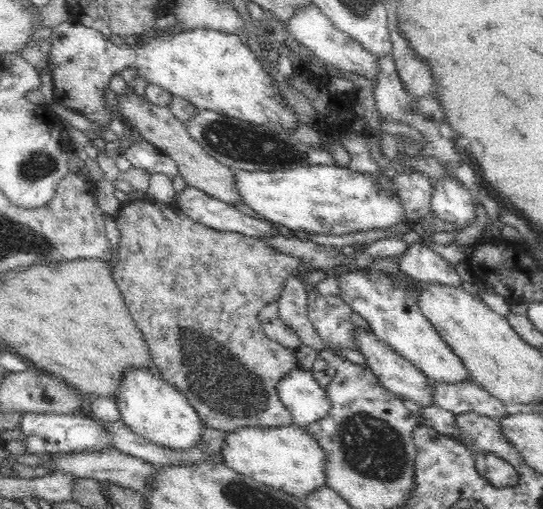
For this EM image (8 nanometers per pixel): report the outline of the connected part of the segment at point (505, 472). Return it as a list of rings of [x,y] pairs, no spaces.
[[[477,452],[475,460],[477,460],[476,469],[478,473],[485,480],[488,480],[489,484],[497,488],[517,484],[519,475],[515,467],[506,460],[495,456],[492,452]]]

